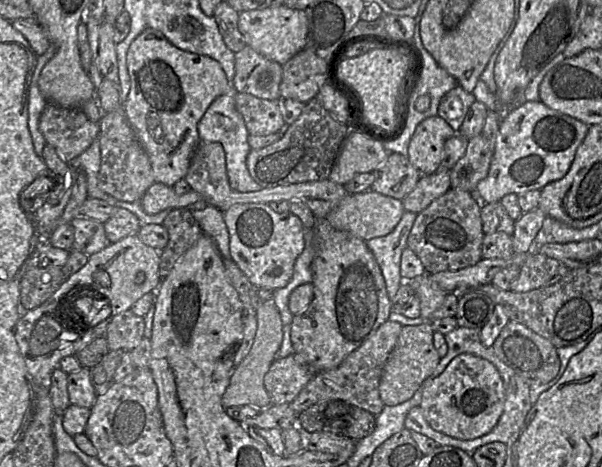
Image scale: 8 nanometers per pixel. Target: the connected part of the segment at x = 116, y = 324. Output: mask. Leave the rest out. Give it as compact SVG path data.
M127 310L111 317L104 337L110 350L130 351L145 338L144 331L144 317Z

